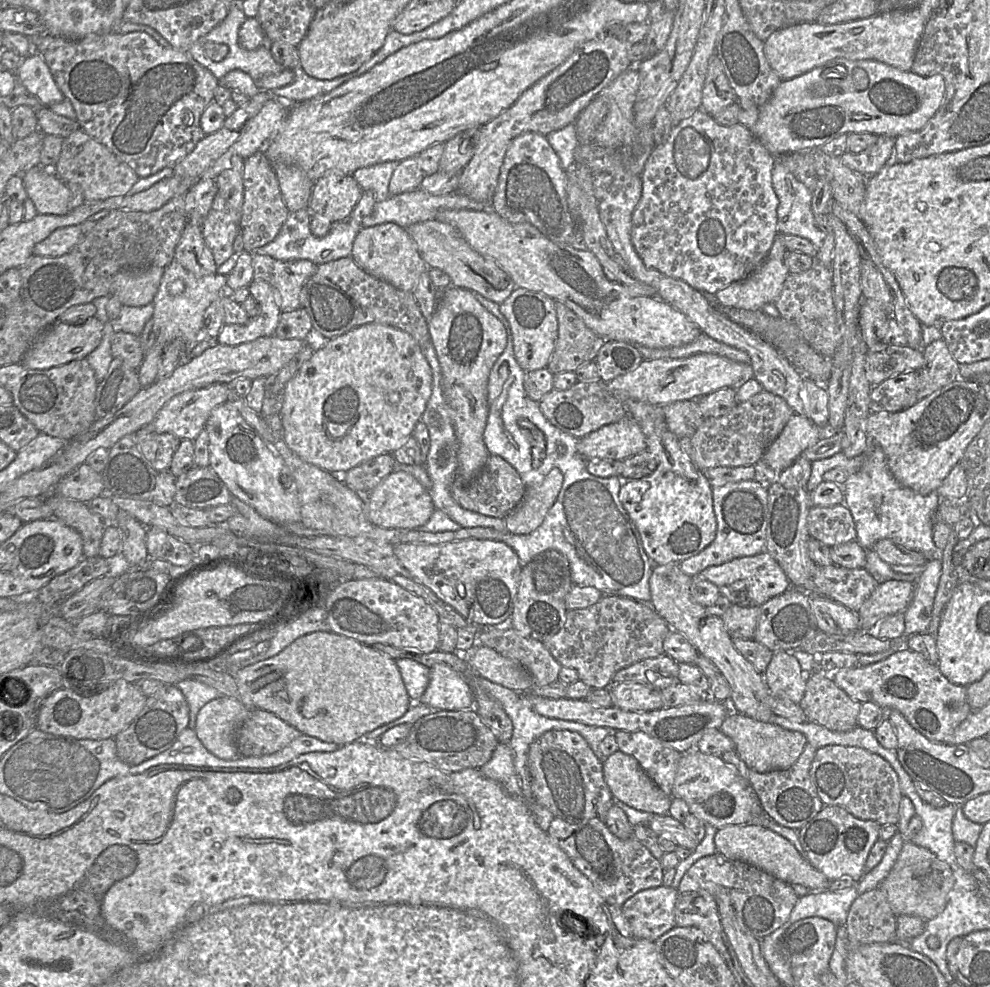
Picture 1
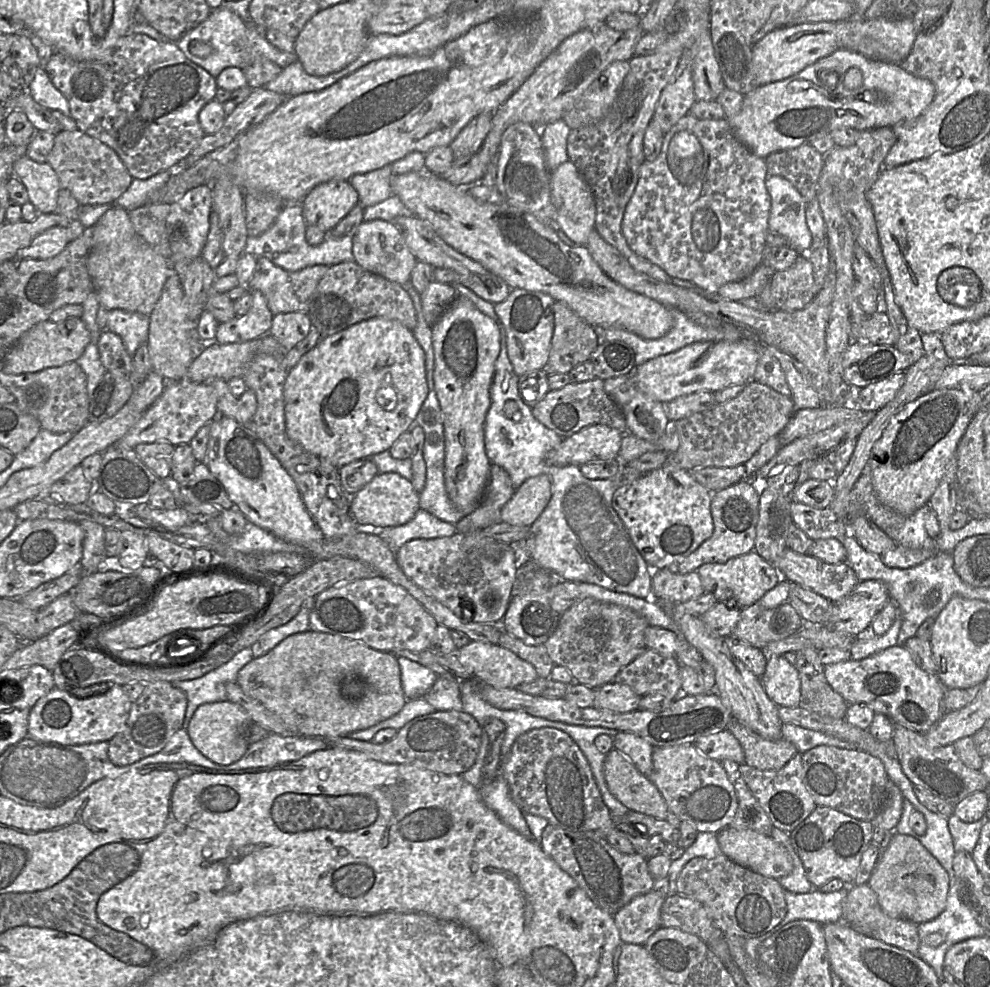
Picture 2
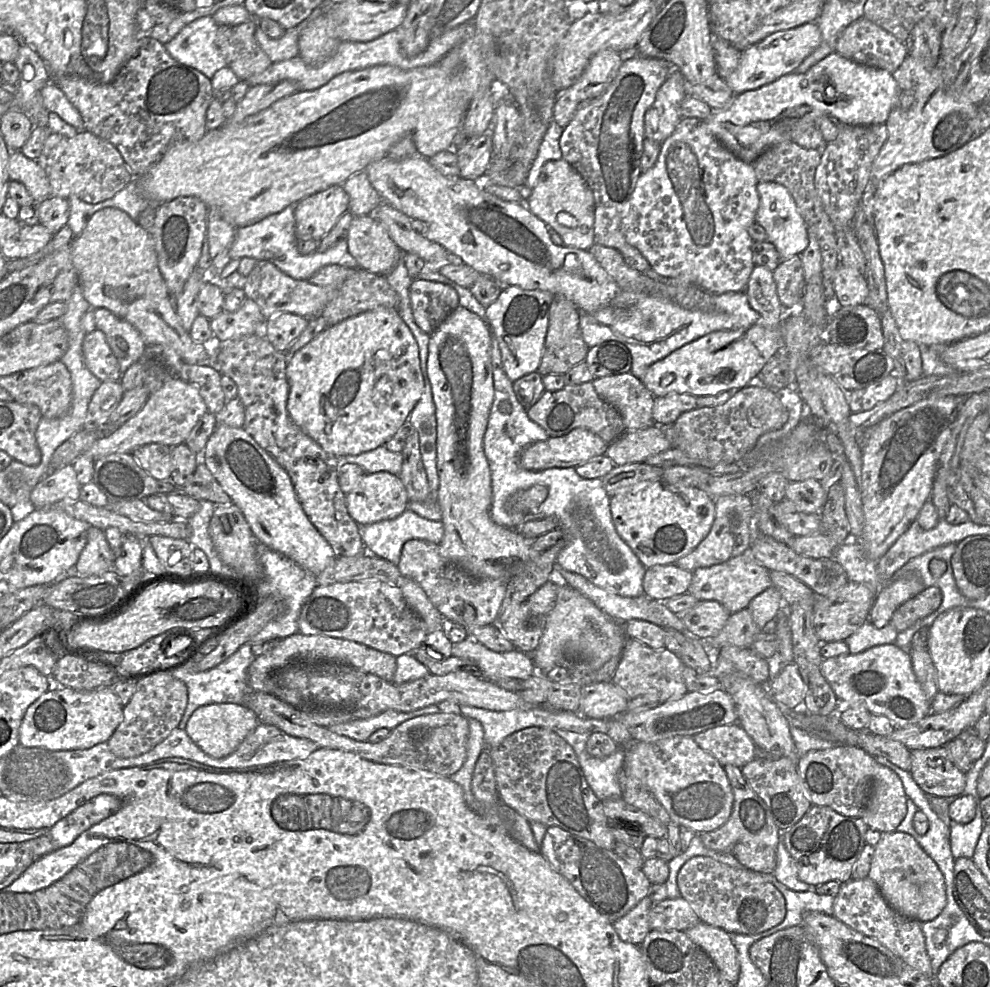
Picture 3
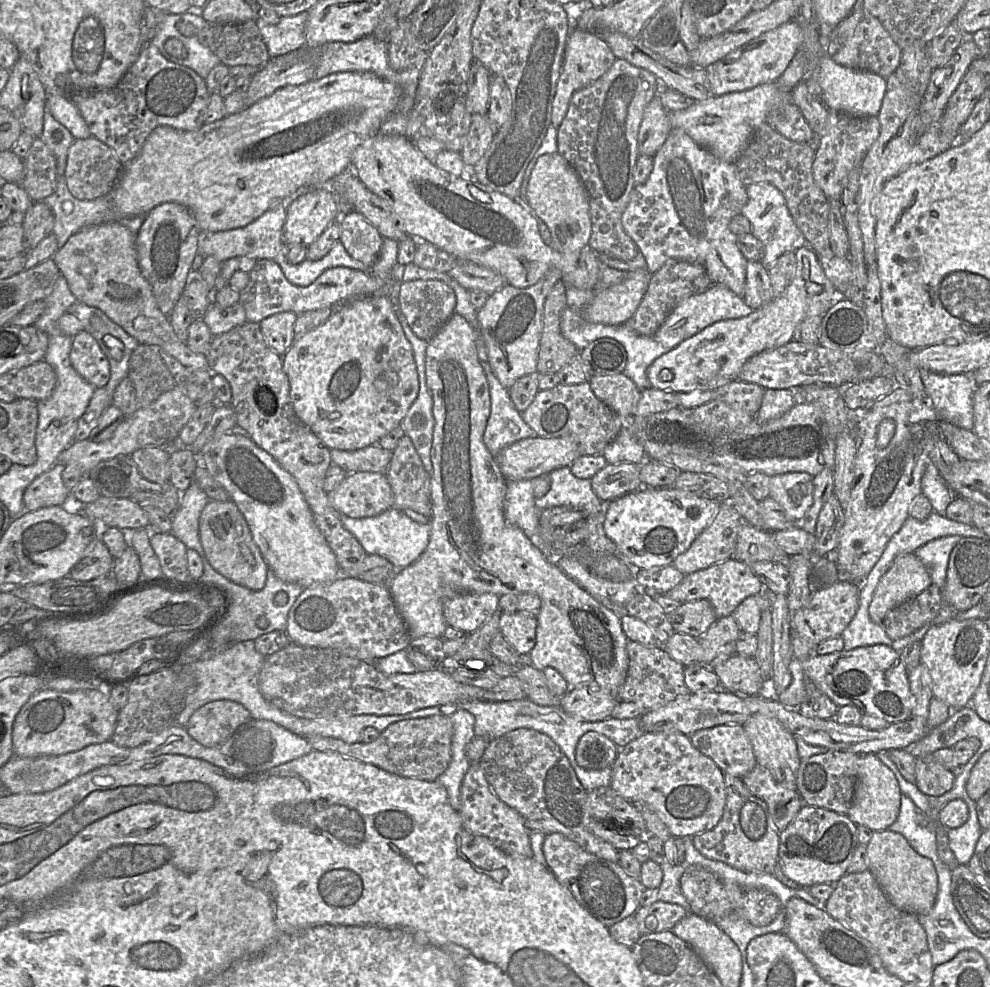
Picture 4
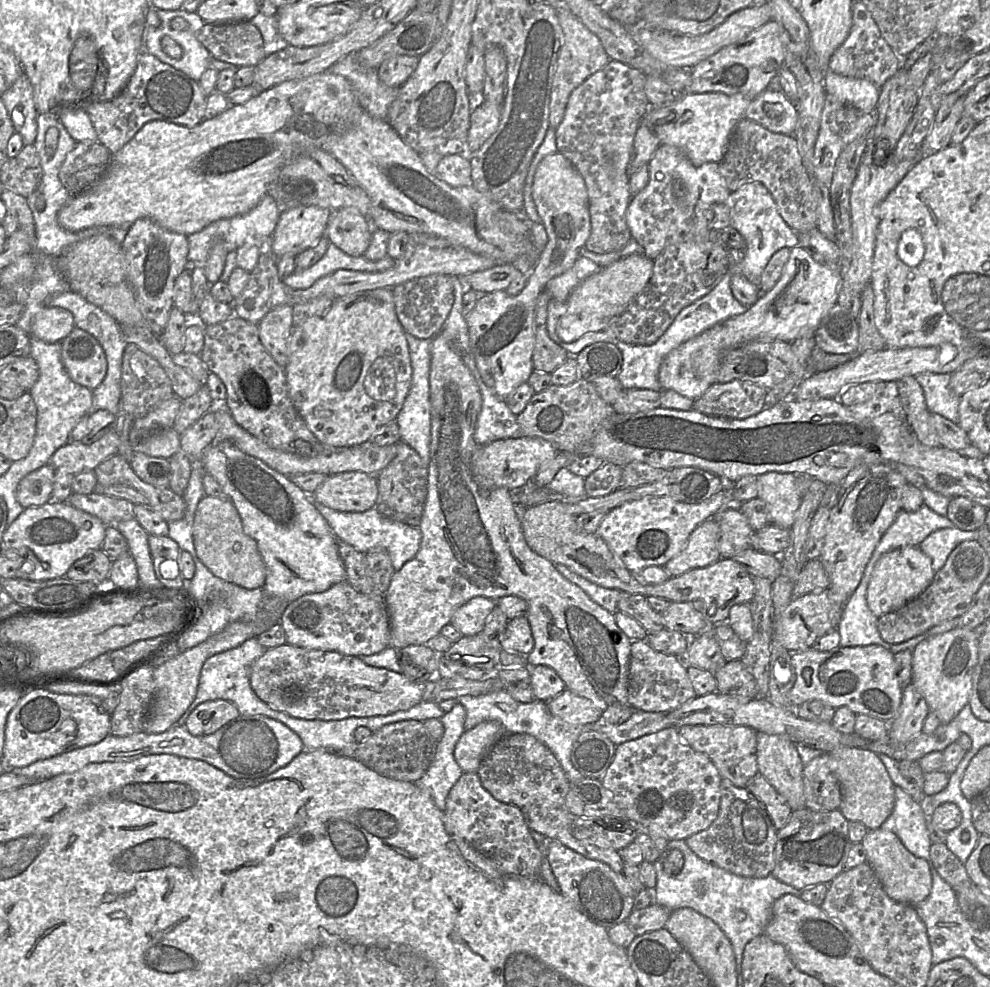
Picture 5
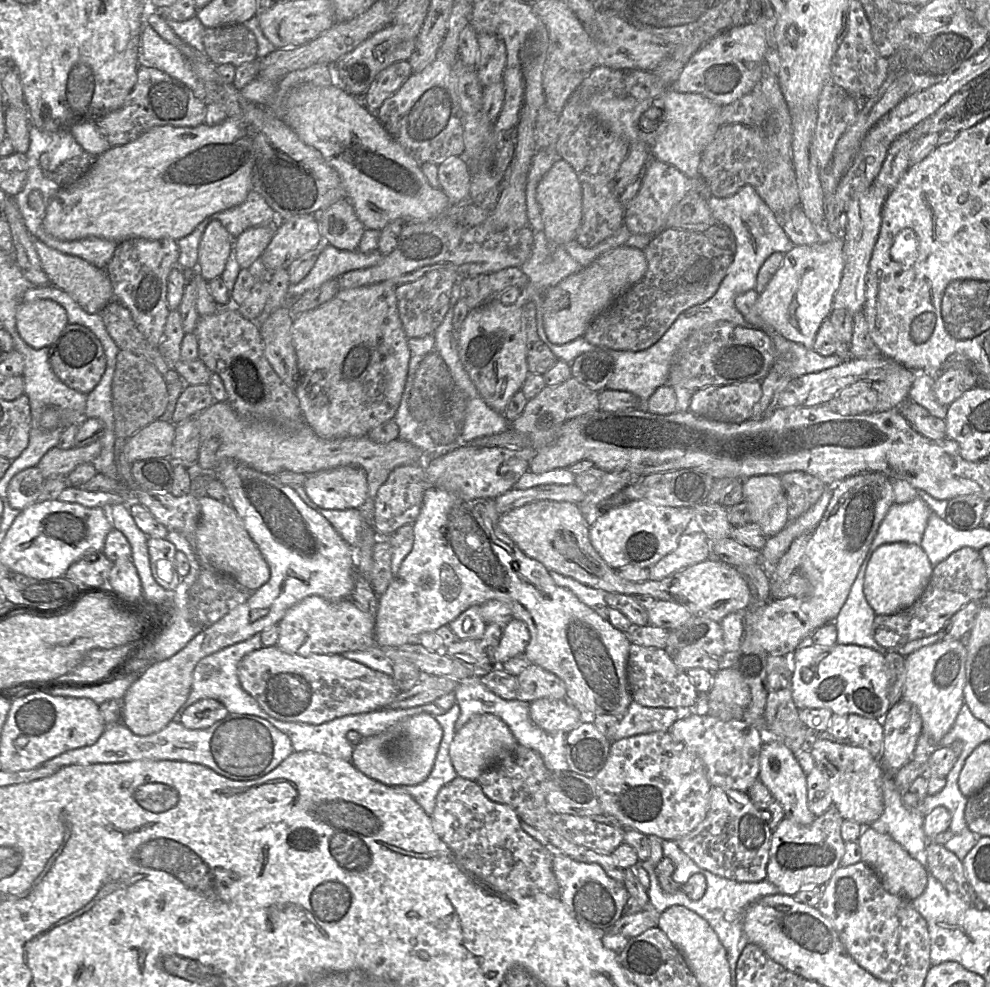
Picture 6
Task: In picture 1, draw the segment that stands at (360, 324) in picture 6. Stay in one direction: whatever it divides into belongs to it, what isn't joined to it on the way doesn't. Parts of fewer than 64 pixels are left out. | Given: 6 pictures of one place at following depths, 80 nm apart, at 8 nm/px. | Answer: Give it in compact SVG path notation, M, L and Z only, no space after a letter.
M369 323L356 327L340 336L326 340L306 360L295 375L286 383L282 392L280 416L283 425L283 440L299 458L332 474L348 470L379 455L393 453L403 446L413 435L416 424L426 408L432 392L432 372L430 365L415 339L405 331L385 324Z

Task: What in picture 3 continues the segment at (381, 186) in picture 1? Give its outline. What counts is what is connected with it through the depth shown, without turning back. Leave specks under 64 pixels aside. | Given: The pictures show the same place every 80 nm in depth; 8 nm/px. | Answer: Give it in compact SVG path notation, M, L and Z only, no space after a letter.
M365 171L348 178L342 184L349 196L348 212L354 216L370 215L384 199L371 185Z

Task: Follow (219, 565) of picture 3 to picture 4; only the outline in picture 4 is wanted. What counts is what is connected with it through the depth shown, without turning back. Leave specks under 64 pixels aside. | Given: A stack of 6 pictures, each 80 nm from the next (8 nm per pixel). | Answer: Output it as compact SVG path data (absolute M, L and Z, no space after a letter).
M192 482L182 493L180 505L172 515L171 533L185 544L187 549L205 557L199 536L199 518L203 508L210 501L205 492Z

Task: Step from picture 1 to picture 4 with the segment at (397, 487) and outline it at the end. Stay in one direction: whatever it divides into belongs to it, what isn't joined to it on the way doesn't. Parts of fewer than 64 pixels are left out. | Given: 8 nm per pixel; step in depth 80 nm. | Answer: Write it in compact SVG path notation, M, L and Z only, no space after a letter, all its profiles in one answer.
M377 472L349 473L328 498L341 515L356 519L379 515L394 505L386 475Z

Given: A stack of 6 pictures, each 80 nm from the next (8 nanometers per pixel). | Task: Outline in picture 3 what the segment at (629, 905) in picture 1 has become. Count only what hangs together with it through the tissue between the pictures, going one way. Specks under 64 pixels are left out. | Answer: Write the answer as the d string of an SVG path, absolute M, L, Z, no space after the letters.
M644 897L634 908L613 923L617 935L623 942L639 945L651 931L649 912L653 902Z

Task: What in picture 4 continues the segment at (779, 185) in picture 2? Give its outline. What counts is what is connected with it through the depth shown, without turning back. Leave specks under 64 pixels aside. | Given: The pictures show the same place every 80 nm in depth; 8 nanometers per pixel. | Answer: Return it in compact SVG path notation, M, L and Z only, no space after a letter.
M766 182L749 184L746 186L746 192L748 200L742 208L741 214L750 221L751 234L763 243L764 256L761 264L769 270L781 255L787 252L795 252L803 247L807 241L796 226L783 194L775 186Z

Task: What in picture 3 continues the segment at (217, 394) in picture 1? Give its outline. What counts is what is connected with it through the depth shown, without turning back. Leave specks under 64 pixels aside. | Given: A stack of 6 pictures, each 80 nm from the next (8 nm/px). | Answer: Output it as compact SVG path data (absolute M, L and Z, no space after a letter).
M172 377L161 389L151 394L132 418L119 426L110 435L99 438L83 455L94 460L114 453L132 453L134 449L151 443L173 447L185 442L198 420L208 412L199 390L178 377Z

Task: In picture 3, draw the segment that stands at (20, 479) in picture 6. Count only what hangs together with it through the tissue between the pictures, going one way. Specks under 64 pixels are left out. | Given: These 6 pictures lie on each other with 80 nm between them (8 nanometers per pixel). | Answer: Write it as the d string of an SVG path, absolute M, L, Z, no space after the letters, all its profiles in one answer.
M66 465L43 476L31 490L29 501L39 509L63 500L80 500L80 487L73 466Z

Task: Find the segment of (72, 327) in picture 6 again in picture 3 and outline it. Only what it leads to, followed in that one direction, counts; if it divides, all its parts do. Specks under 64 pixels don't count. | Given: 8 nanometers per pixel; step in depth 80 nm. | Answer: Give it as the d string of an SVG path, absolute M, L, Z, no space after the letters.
M102 331L86 333L82 342L82 354L86 367L101 382L120 381L123 374L120 372L119 360Z

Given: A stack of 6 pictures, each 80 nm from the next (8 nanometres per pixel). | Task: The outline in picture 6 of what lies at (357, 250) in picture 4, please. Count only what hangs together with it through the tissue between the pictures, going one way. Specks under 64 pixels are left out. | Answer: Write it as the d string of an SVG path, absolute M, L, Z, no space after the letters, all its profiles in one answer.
M347 199L339 200L317 214L317 219L324 243L340 250L358 249L366 229Z

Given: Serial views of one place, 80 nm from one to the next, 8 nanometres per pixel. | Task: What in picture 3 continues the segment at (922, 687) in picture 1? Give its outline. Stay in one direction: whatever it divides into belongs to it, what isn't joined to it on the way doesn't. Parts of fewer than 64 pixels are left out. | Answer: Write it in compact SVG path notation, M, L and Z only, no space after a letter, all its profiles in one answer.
M894 643L876 645L857 654L848 653L823 659L821 672L842 705L863 705L872 714L886 716L895 727L914 724L931 713L931 702L916 679L909 651Z

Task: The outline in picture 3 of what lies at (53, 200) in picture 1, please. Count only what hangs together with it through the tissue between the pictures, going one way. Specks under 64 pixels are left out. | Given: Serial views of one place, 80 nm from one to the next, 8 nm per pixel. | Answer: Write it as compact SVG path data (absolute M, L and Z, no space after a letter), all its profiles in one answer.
M20 151L10 152L8 174L10 180L26 187L36 204L52 196L45 170L37 161L27 158Z

